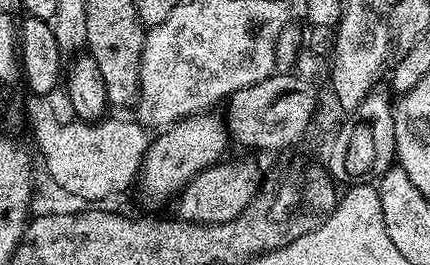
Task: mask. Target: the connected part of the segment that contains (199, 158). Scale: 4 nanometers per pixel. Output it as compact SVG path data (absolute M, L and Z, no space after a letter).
M212 113L191 115L161 130L161 135L151 140L138 176L138 188L148 202L175 200L191 179L225 158L224 150L230 147L228 128L223 118L214 116Z

